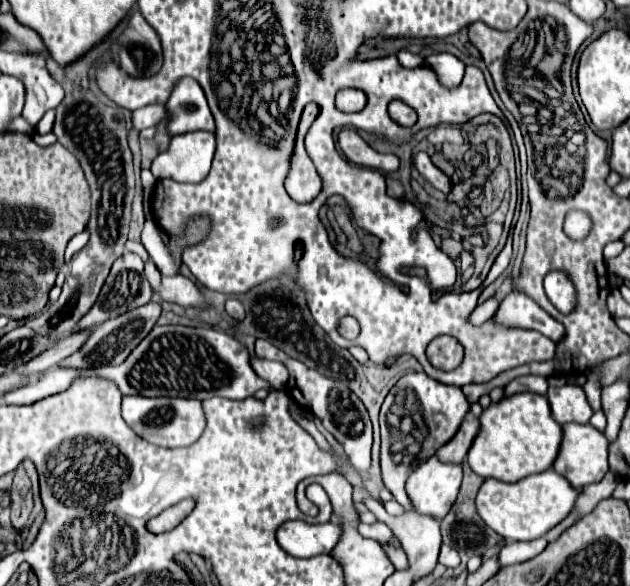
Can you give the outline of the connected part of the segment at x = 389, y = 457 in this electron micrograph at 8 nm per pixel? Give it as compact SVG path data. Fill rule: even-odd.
M424 372L404 374L388 392L380 410L380 430L382 430L380 470L382 470L384 486L408 512L410 512L410 504L408 504L410 500L406 496L404 482L414 470L416 460L424 460L424 454L436 450L430 444L444 446L458 432L468 408L470 404L458 386L436 382Z

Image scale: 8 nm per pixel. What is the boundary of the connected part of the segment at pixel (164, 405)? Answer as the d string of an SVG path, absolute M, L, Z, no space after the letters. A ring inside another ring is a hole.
M124 396L122 398L122 418L124 422L144 440L162 446L178 448L194 444L204 432L204 412L198 400L190 398L146 398L146 396Z

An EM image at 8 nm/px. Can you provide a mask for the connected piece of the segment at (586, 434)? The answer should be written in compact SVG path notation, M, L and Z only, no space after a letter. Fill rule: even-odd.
M564 424L562 426L562 442L560 442L560 450L556 456L556 464L552 466L560 476L564 476L576 490L582 490L586 484L592 482L600 482L604 478L604 474L608 472L608 440L604 438L602 432L598 432L594 426L590 424Z

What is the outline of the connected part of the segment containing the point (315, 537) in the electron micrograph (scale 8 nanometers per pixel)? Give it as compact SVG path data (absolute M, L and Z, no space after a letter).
M304 520L284 522L276 532L278 544L296 558L312 558L318 554L330 554L340 538L340 526L326 524L308 524Z

